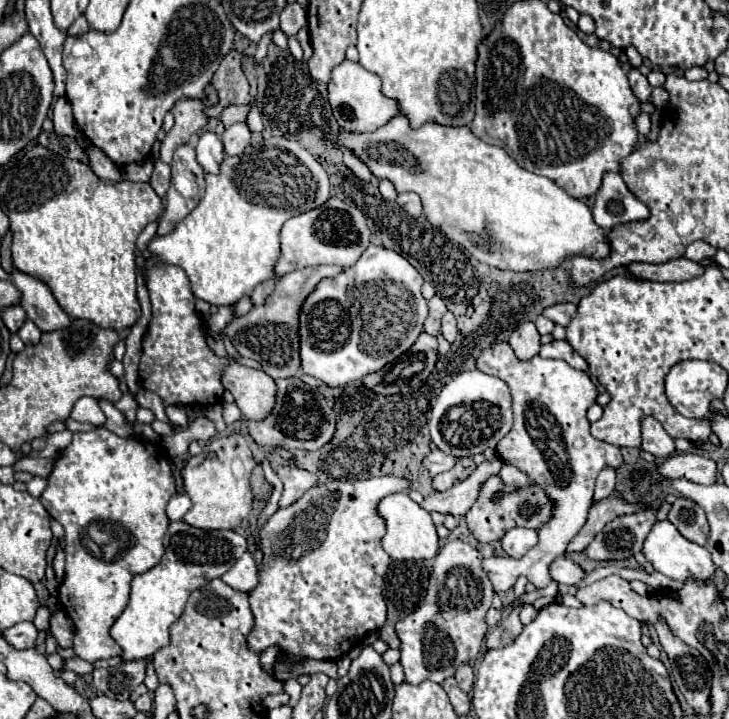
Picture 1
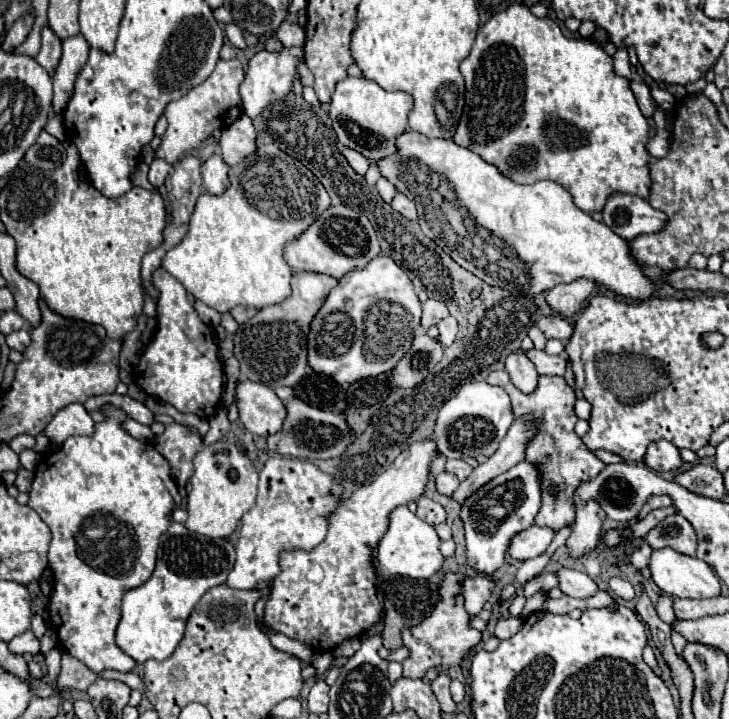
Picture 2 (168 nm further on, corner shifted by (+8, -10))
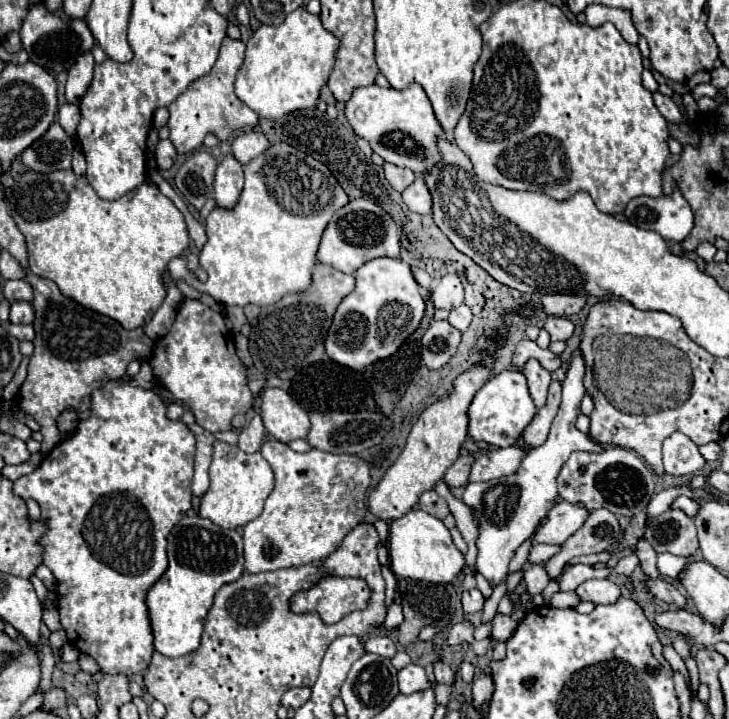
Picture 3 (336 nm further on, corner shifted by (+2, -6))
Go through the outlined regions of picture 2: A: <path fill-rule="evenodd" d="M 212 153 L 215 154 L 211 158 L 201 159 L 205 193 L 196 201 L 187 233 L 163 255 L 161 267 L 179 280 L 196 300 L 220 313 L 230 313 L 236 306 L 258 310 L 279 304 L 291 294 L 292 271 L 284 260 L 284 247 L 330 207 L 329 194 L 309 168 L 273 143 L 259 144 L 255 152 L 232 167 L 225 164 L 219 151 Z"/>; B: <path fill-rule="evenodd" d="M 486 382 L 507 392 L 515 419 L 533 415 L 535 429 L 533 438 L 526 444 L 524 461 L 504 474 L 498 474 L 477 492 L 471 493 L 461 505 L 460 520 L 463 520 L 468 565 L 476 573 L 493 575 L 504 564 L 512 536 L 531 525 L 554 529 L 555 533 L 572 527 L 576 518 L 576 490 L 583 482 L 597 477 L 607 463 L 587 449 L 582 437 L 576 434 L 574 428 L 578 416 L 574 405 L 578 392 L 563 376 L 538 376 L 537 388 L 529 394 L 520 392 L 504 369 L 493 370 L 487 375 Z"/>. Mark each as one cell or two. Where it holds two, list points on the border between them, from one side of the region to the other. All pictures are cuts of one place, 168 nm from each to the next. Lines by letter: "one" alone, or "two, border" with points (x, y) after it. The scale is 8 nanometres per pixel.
A: two, border (228, 167), (229, 185), (219, 194), (205, 192)
B: two, border (524, 461), (528, 460), (534, 464), (540, 476), (541, 503), (534, 516), (534, 524)

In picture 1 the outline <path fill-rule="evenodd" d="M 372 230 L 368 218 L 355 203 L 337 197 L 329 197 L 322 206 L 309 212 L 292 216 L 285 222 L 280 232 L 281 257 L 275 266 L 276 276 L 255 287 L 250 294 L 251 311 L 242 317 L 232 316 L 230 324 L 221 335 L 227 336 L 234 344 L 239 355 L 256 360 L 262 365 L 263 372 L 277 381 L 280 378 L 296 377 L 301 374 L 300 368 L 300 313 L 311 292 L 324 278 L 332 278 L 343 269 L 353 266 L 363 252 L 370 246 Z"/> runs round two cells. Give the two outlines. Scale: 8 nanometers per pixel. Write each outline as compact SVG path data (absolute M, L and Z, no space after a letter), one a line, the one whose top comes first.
M329 197L322 206L292 216L280 232L281 257L275 266L276 276L255 287L250 294L252 306L263 305L272 296L278 278L284 273L315 265L337 265L344 269L353 266L372 243L372 237L366 214L349 200Z
M315 265L284 273L278 278L272 296L263 305L252 306L251 311L242 317L232 316L221 335L230 339L239 355L259 362L263 372L274 381L299 376L302 366L299 323L303 304L319 282L339 275L343 269L337 265Z

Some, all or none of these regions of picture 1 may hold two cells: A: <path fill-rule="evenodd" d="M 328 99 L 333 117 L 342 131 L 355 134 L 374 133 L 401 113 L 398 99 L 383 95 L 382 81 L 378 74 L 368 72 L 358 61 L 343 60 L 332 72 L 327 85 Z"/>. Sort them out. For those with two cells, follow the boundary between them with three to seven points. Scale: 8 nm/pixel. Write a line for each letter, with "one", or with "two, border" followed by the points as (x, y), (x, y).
A: one

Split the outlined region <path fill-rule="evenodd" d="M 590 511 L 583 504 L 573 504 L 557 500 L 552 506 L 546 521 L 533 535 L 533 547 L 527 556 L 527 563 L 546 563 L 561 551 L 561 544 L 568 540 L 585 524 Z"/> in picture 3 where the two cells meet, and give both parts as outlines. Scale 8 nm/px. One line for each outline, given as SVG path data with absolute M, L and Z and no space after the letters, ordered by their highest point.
M557 500L552 506L546 521L533 535L534 544L563 544L585 524L590 511L583 504L573 504Z
M534 544L527 556L527 563L537 565L546 563L561 551L559 544Z

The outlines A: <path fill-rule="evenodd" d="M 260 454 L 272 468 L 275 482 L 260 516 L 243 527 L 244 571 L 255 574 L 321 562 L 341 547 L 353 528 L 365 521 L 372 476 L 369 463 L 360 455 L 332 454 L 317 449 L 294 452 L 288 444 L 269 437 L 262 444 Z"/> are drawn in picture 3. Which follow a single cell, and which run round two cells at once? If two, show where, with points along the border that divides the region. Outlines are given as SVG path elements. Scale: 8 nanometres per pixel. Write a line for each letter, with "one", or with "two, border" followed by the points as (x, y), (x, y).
A: one

